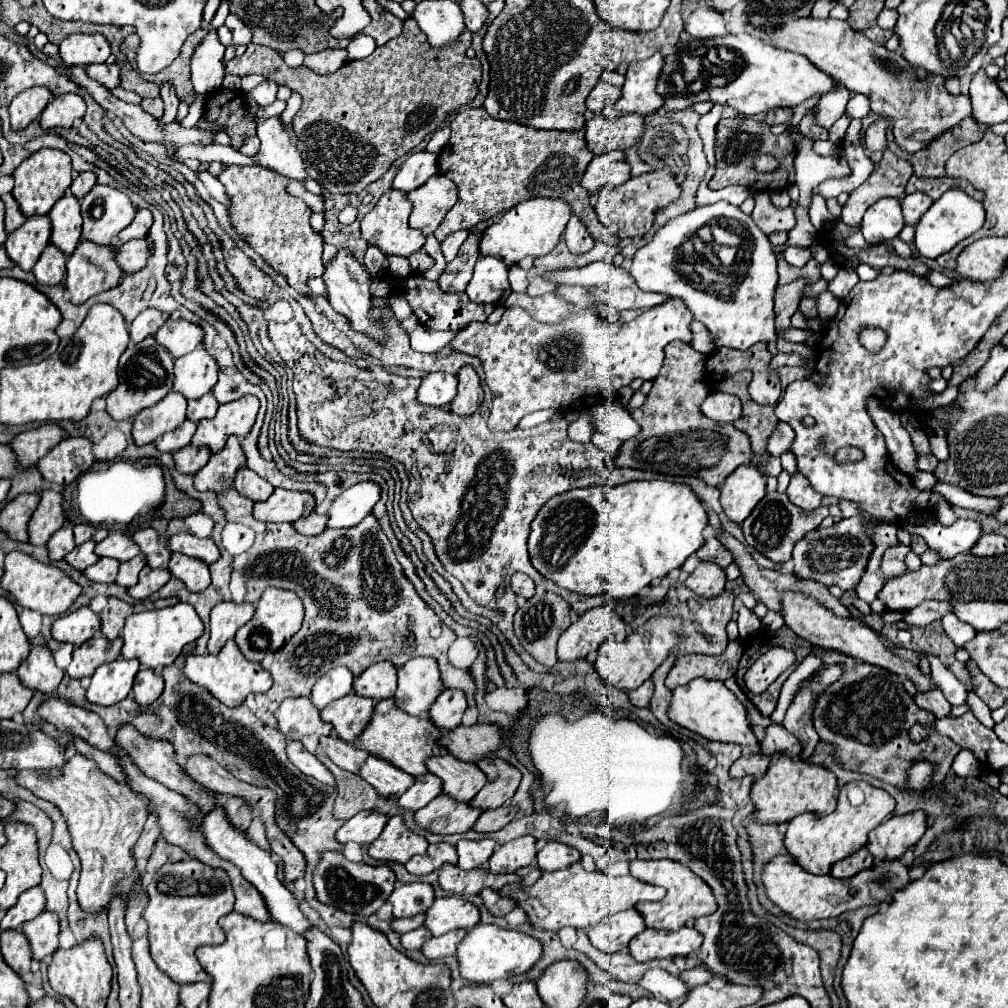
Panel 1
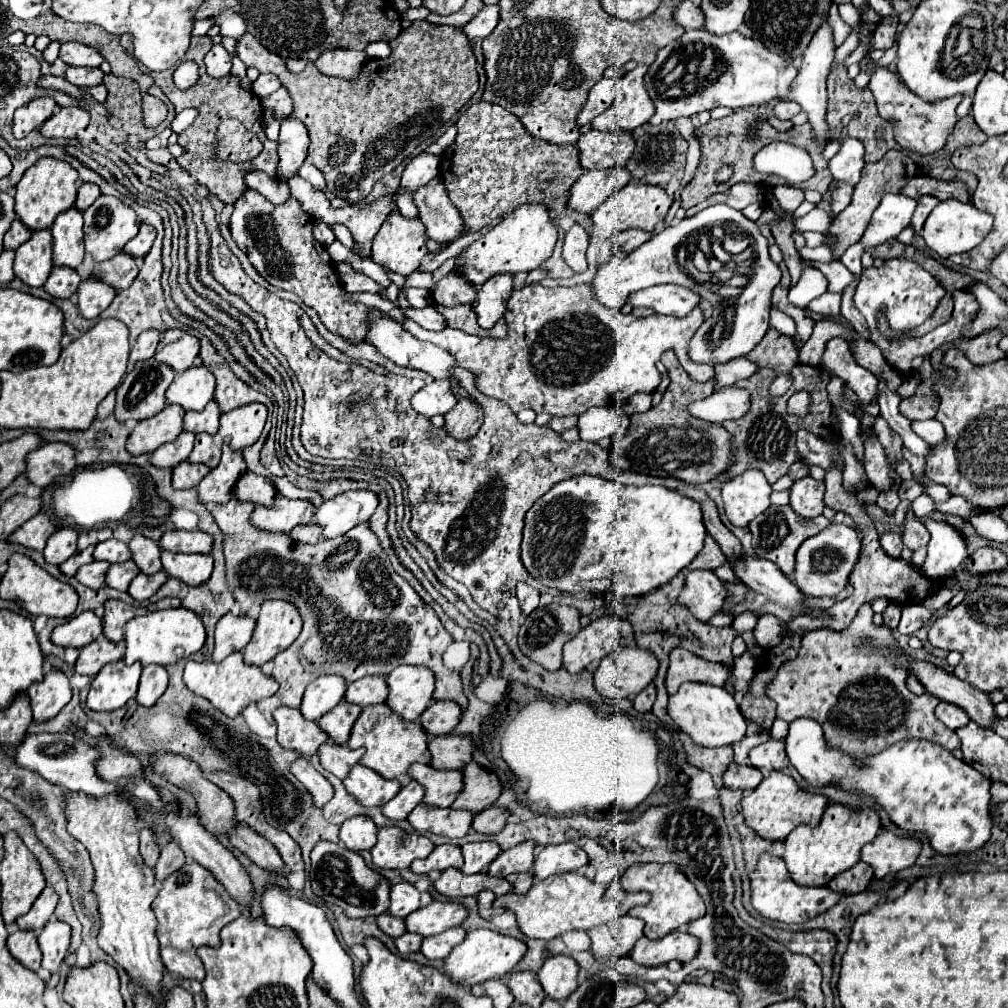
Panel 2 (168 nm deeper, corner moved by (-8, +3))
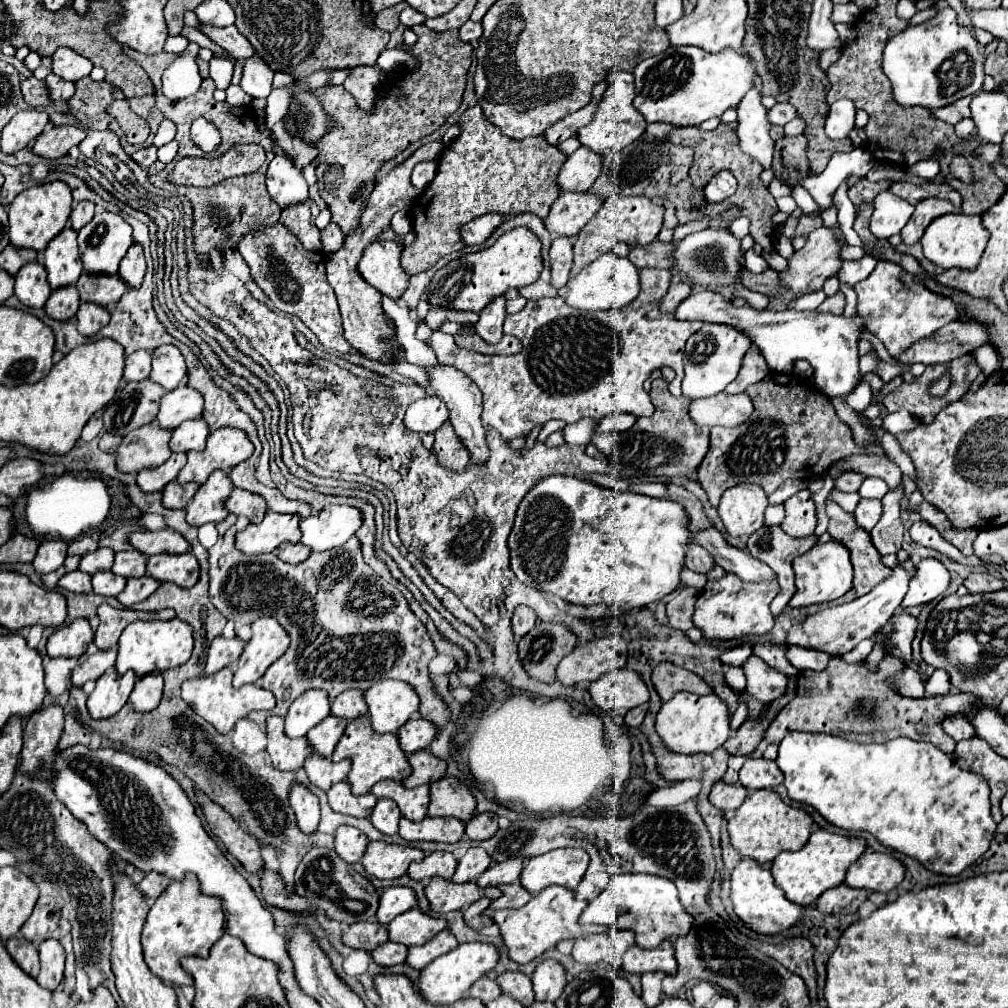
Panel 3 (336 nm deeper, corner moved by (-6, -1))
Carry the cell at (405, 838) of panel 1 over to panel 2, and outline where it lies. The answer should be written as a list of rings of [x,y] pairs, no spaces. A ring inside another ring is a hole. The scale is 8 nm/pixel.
[[[393,826],[381,828],[377,844],[371,848],[373,866],[389,870],[409,868],[415,858],[427,858],[433,848],[433,842],[421,834],[407,834]]]

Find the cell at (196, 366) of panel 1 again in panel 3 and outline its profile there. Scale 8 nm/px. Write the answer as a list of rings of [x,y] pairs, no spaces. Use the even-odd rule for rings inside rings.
[[[179,386],[161,398],[157,422],[161,428],[177,428],[181,422],[203,414],[203,396],[191,386]]]

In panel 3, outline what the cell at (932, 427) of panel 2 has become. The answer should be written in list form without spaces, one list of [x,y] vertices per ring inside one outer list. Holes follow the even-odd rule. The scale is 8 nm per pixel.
[[[897,410],[893,414],[887,414],[883,418],[883,428],[889,430],[891,434],[901,434],[901,432],[911,432],[919,426],[919,420],[909,414],[907,410]]]

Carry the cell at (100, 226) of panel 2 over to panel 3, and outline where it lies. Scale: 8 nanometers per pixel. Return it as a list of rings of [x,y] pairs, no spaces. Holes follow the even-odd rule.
[[[113,212],[95,214],[93,220],[87,222],[79,230],[79,252],[81,252],[81,262],[83,262],[85,272],[89,272],[89,274],[115,274],[121,258],[125,256],[125,252],[133,244],[131,232],[133,232],[133,228],[119,214],[113,214]]]

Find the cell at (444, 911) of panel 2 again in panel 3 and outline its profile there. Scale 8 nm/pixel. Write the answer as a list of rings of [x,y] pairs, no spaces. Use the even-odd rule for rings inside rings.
[[[413,908],[405,914],[399,914],[387,928],[389,940],[401,942],[405,946],[423,946],[449,924],[443,918],[431,918],[419,908]]]

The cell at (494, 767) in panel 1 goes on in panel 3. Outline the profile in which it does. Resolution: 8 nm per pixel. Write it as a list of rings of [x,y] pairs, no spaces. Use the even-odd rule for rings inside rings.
[[[441,778],[431,784],[429,816],[455,816],[469,822],[475,816],[477,800],[469,786],[459,778]]]

